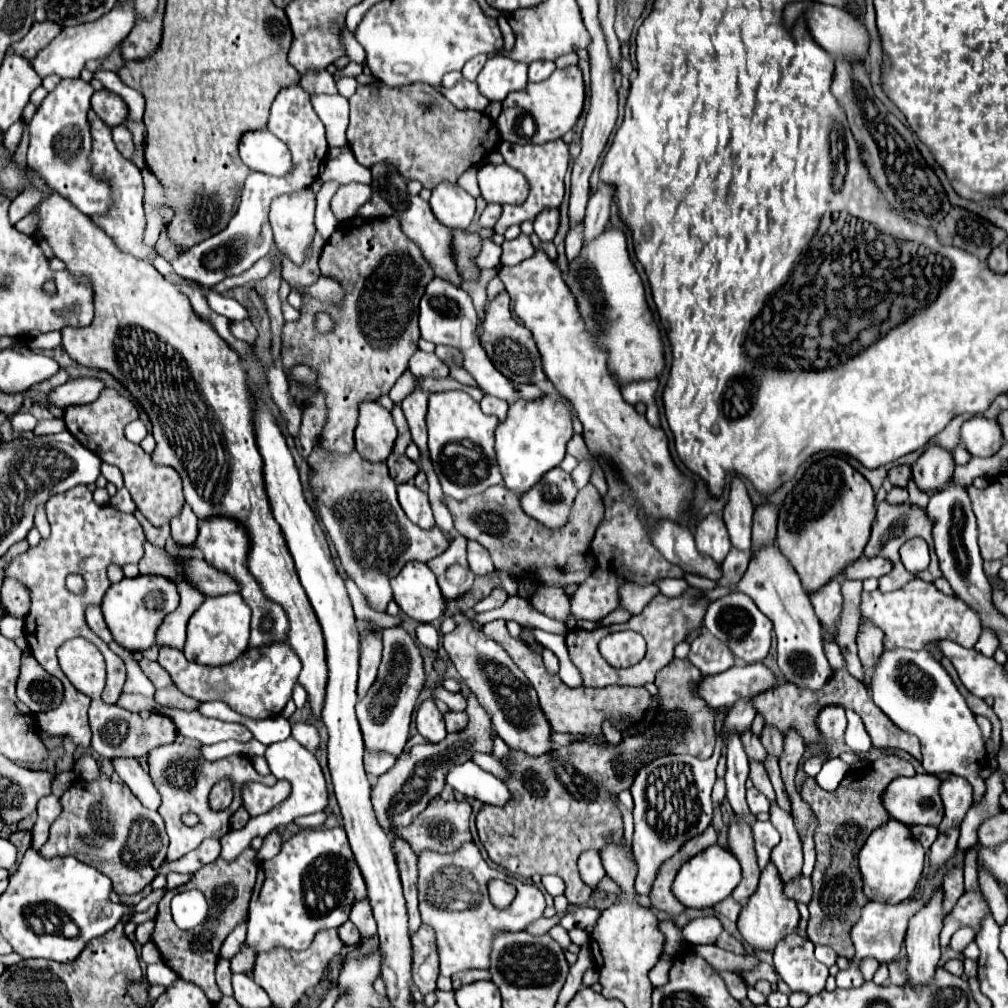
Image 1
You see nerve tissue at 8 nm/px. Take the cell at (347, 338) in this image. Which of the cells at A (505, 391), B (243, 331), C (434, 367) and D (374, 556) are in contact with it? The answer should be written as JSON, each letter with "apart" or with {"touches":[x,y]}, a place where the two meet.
{"A":{"touches":[418,307]},"B":"apart","C":{"touches":[410,357]},"D":{"touches":[333,455]}}

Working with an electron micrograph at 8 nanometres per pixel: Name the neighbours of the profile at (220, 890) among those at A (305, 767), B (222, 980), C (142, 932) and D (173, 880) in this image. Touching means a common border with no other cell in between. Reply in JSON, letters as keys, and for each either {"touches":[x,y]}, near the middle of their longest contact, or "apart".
{"A":{"touches":[235,858]},"B":{"touches":[215,978]},"C":{"touches":[153,929]},"D":{"touches":[181,885]}}

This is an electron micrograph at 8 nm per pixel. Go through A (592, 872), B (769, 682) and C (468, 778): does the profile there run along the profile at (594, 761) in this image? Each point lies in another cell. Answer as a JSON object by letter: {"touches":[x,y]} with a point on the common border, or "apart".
{"A":{"touches":[578,872]},"B":{"touches":[702,697]},"C":{"touches":[509,796]}}

